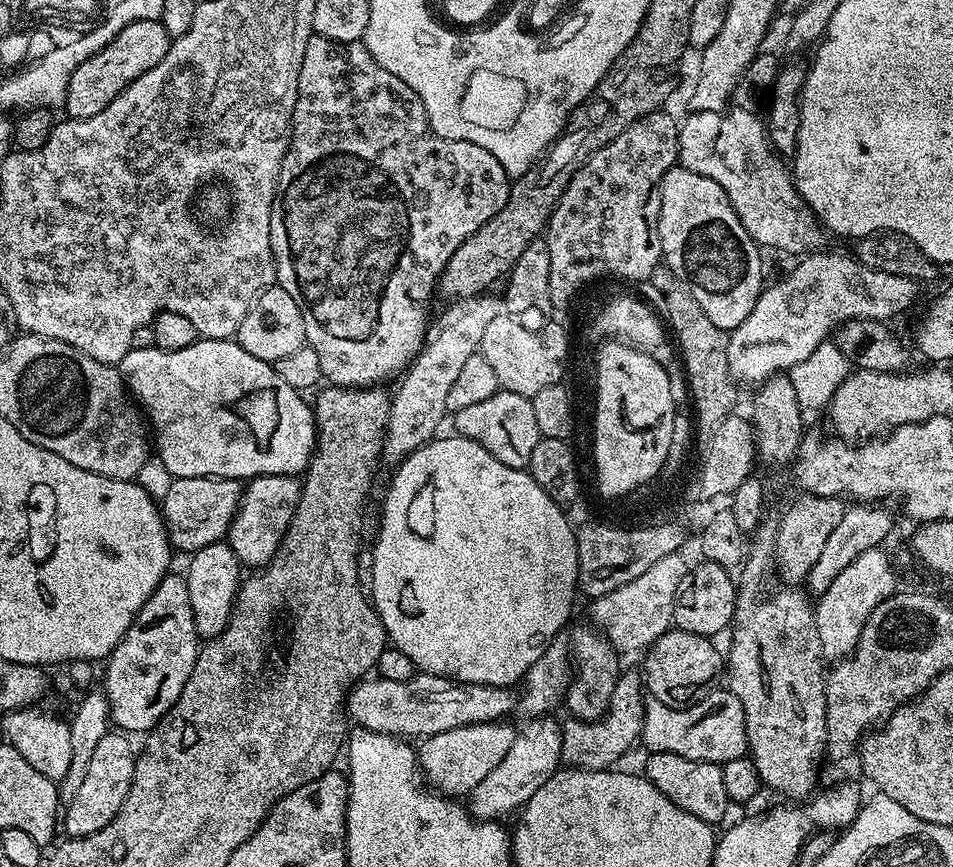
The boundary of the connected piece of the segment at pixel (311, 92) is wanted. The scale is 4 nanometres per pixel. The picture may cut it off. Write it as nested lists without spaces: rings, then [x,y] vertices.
[[[315,34],[309,38],[306,54],[302,58],[302,70],[298,74],[298,98],[294,102],[288,152],[280,167],[280,181],[276,183],[276,197],[272,203],[270,244],[276,263],[276,284],[286,290],[294,302],[298,302],[298,310],[302,310],[304,339],[307,347],[318,354],[324,380],[329,385],[371,388],[383,385],[383,380],[391,376],[399,377],[407,369],[429,335],[428,303],[432,300],[432,292],[434,296],[437,291],[446,262],[450,262],[454,250],[458,250],[458,246],[462,246],[462,242],[466,242],[466,238],[470,238],[478,226],[490,222],[490,218],[494,218],[494,214],[506,206],[509,187],[510,178],[506,170],[502,170],[502,162],[498,162],[490,150],[482,150],[482,146],[474,146],[474,142],[451,140],[437,134],[428,125],[428,115],[418,94],[414,94],[414,90],[402,82],[402,78],[394,78],[390,70],[380,65],[363,42],[334,42]]]

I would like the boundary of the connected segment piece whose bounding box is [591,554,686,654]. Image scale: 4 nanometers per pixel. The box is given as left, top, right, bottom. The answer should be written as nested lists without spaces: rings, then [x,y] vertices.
[[[683,555],[663,556],[650,566],[650,570],[645,570],[643,574],[638,574],[634,582],[626,582],[626,586],[618,586],[618,590],[610,590],[610,594],[602,594],[591,601],[592,620],[591,623],[615,646],[617,653],[636,652],[647,649],[658,637],[673,627],[672,615],[674,614],[674,594],[678,594],[678,582],[682,582],[686,571]]]

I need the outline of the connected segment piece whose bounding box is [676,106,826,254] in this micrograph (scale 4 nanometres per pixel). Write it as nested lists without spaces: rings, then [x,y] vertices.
[[[732,106],[722,112],[689,111],[687,115],[678,124],[680,137],[676,146],[679,167],[714,178],[714,182],[718,182],[718,186],[726,190],[730,206],[734,206],[742,226],[746,226],[752,240],[761,246],[769,244],[780,252],[800,252],[796,254],[811,254],[825,247],[825,229],[797,190],[789,165],[773,151],[765,121],[761,117],[759,120],[756,112]]]

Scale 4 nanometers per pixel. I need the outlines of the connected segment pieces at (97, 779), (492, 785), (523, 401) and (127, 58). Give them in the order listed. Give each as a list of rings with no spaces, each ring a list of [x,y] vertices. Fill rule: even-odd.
[[[109,730],[98,742],[94,755],[90,757],[90,766],[86,766],[86,778],[82,778],[82,787],[78,794],[67,801],[68,817],[63,817],[62,828],[68,831],[69,837],[89,836],[102,826],[106,826],[118,814],[125,796],[128,795],[128,782],[134,774],[136,756],[128,749],[127,735],[116,730]]]
[[[552,718],[529,719],[525,723],[528,725],[517,731],[514,746],[510,746],[506,758],[502,758],[502,762],[498,762],[498,766],[494,766],[494,770],[490,770],[490,774],[486,774],[486,778],[482,778],[478,786],[474,786],[474,790],[467,797],[466,807],[475,819],[499,821],[504,818],[500,816],[506,815],[507,812],[515,813],[523,808],[534,790],[542,786],[542,782],[552,777],[552,760],[560,760],[561,725],[548,719]]]
[[[495,392],[490,398],[485,398],[474,406],[466,406],[466,410],[458,410],[454,414],[454,420],[455,431],[459,435],[476,442],[478,448],[484,449],[487,455],[498,458],[498,462],[509,470],[527,469],[530,454],[534,454],[534,446],[542,438],[538,422],[534,419],[531,399],[513,392]]]
[[[159,20],[130,22],[130,26],[120,30],[109,44],[98,50],[98,54],[90,54],[90,58],[86,58],[86,62],[82,62],[78,70],[70,74],[63,111],[68,111],[65,113],[74,120],[94,118],[94,114],[106,110],[106,106],[110,106],[110,102],[114,102],[114,98],[118,98],[122,90],[130,86],[130,82],[142,78],[146,70],[154,70],[154,66],[166,58],[172,41],[173,37],[166,34],[166,26],[162,26]]]

